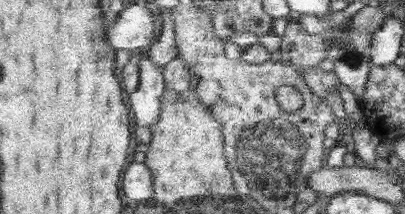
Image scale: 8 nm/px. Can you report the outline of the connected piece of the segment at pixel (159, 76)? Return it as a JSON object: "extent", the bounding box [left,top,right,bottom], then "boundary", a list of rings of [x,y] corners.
{"extent":[129,57,166,127],"boundary":[[[150,57],[140,61],[141,85],[129,96],[135,121],[141,127],[150,127],[161,115],[162,99],[166,93],[164,68]]]}

